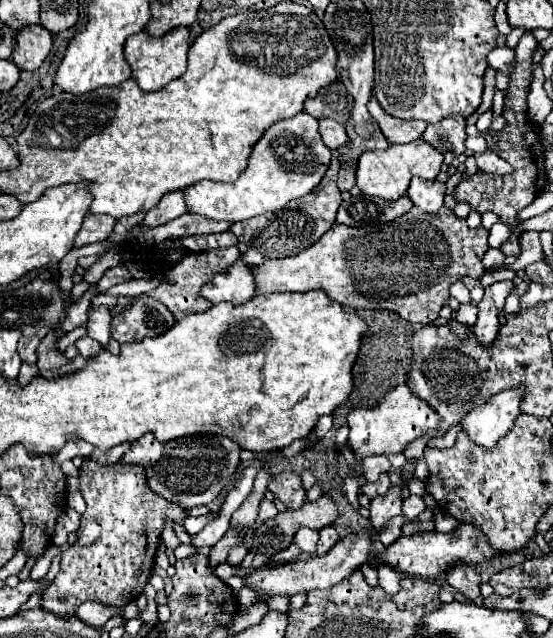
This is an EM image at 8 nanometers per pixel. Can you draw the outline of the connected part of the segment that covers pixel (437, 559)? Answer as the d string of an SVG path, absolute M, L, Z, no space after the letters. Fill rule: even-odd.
M462 522L458 528L446 534L434 530L434 532L416 532L412 536L400 536L390 548L378 554L380 564L390 564L392 568L404 574L420 576L420 578L436 578L438 574L446 572L452 566L452 562L458 562L458 560L468 564L480 564L494 558L496 554L494 550L490 550L490 544L486 542L486 538L482 538L482 534L478 534L478 530L470 526L470 522Z

